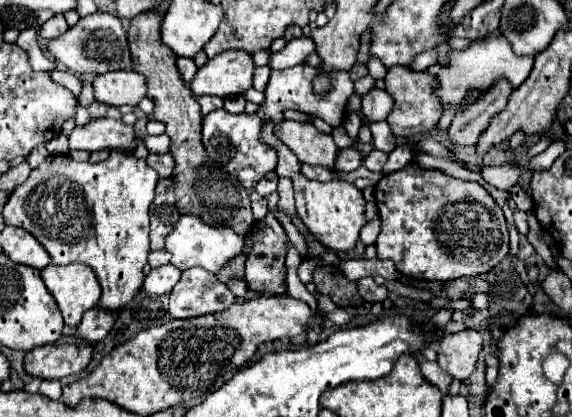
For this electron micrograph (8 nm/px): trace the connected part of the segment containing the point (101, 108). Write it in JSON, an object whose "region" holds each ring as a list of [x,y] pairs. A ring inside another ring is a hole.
{"region":[[[92,102],[88,110],[90,110],[90,116],[92,116],[92,118],[100,118],[100,116],[120,118],[120,110],[118,110],[118,108],[112,108],[112,106],[104,106],[102,102]]]}

